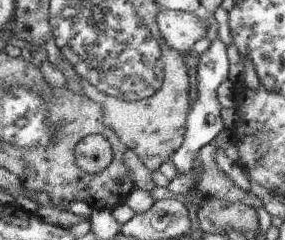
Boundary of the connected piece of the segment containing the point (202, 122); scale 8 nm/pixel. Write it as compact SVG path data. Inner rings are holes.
M219 38L208 42L203 52L199 53L196 71L196 101L190 106L186 114L186 125L182 145L171 155L170 161L176 168L176 175L180 177L192 171L192 161L197 159L200 148L205 147L212 139L219 137L225 129L220 119L220 104L216 100L216 88L228 77L228 59L226 48Z

